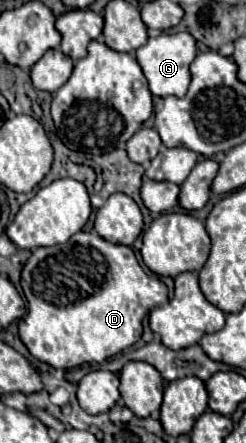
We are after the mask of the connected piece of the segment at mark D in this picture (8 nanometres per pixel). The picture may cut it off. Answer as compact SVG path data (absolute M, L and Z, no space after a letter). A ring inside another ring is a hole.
M77 232L65 244L35 248L23 266L21 288L27 298L27 316L19 320L19 338L31 356L61 370L71 370L89 362L103 362L133 346L143 334L145 314L169 300L167 286L141 268L129 246L111 244L97 232Z

